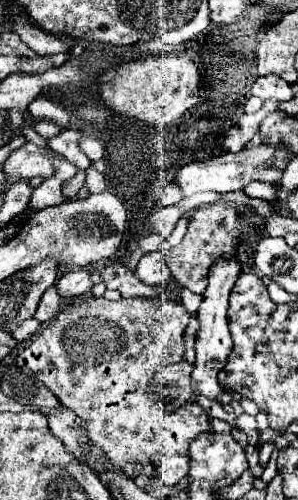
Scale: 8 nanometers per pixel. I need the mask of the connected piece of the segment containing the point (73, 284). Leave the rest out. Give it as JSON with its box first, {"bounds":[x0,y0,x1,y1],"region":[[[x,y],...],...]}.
{"bounds":[57,269,93,297],"region":[[[71,269],[61,275],[57,281],[57,291],[61,297],[79,297],[83,293],[89,293],[93,287],[89,273],[85,269]]]}

